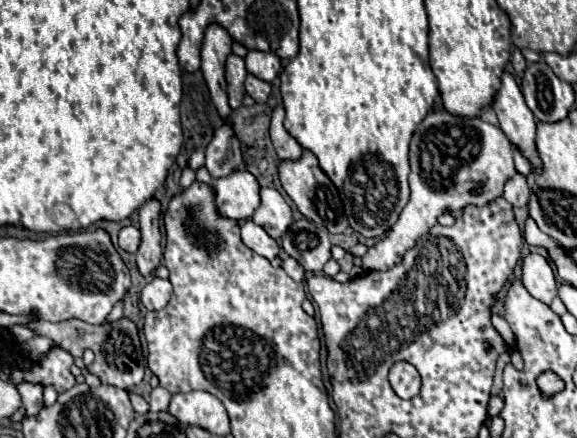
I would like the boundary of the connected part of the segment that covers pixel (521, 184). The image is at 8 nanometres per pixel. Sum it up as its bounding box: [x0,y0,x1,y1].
[505,175,529,207]

